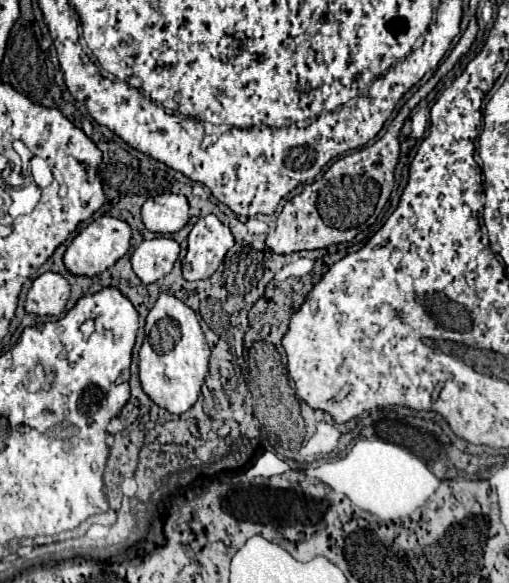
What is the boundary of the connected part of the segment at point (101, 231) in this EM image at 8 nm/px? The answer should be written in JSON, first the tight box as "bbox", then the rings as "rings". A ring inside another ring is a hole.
{"bbox":[63,216,131,276],"rings":[[[101,216],[73,238],[73,242],[65,252],[63,262],[71,274],[95,276],[111,268],[119,258],[123,258],[129,252],[129,248],[131,248],[131,226],[125,220],[113,216]]]}

